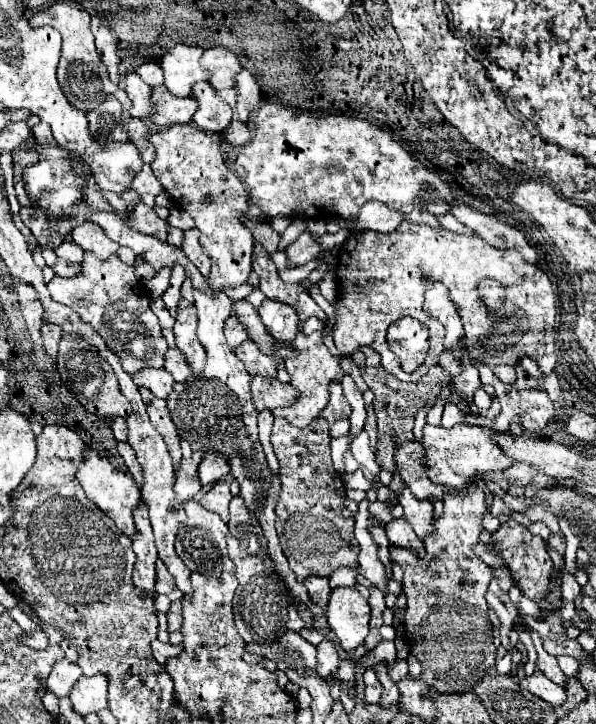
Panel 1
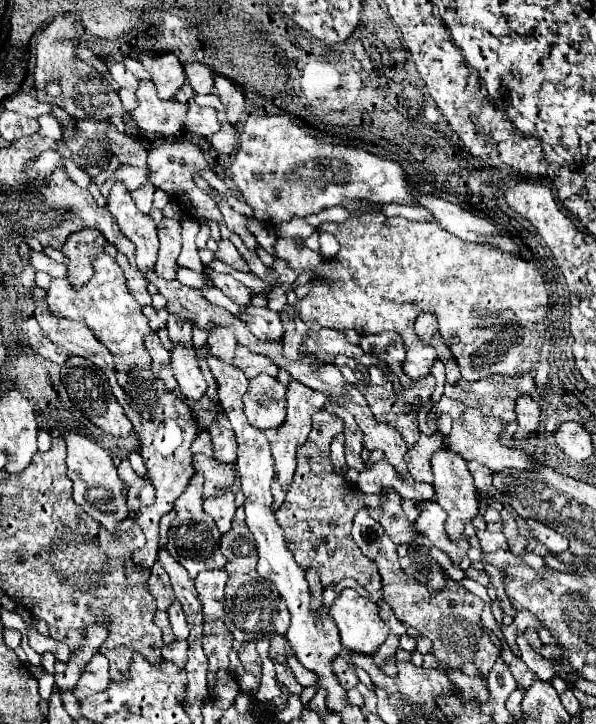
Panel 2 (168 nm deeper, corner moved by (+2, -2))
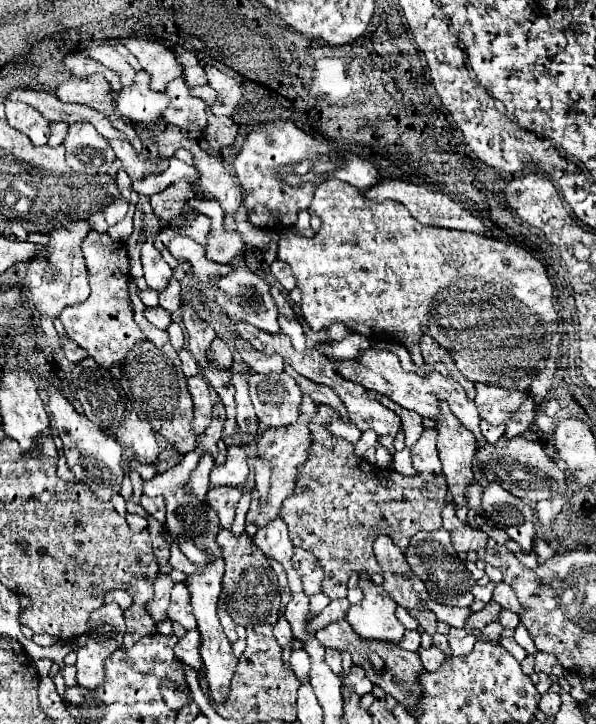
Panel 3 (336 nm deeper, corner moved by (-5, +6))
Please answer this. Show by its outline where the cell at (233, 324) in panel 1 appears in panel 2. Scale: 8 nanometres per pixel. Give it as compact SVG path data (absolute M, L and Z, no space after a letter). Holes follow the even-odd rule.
M226 328L212 330L212 334L208 334L208 348L210 348L212 356L224 360L224 364L232 364L234 348L236 348L236 338Z

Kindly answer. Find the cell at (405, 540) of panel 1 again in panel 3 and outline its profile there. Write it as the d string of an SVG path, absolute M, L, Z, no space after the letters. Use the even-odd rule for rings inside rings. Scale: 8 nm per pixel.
M439 528L433 532L419 532L411 538L409 548L405 552L407 562L411 566L411 570L423 580L425 590L439 602L439 604L447 604L447 606L461 606L461 608L469 608L473 602L473 594L469 592L471 586L475 586L475 580L471 576L471 572L465 568L463 560L459 558L459 554L455 552L455 548L451 546L451 538L449 532Z

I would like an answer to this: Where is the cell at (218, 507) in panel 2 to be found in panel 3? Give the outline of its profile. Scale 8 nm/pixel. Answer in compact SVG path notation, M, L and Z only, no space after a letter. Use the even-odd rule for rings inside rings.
M231 486L209 488L207 502L217 510L217 516L223 528L231 528L239 498L241 498L241 488L231 488Z

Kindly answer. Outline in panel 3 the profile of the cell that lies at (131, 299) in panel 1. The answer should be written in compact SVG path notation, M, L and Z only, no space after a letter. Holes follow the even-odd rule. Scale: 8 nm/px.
M89 232L83 240L83 256L87 262L91 294L85 302L71 304L63 308L61 322L67 336L89 352L89 356L103 368L119 368L125 360L125 354L139 342L145 340L143 332L133 320L133 308L129 300L127 280L129 280L129 262L123 242L115 242L107 232Z

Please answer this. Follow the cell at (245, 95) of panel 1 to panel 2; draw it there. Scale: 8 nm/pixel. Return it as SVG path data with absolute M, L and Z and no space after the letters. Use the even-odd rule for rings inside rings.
M216 76L214 78L214 90L216 96L222 100L222 104L226 106L226 120L230 124L236 124L240 114L244 112L244 94L224 76Z

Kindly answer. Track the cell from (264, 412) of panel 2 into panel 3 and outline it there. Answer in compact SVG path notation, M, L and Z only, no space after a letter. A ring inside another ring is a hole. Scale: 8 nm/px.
M251 374L249 396L259 422L287 426L299 418L301 390L289 374Z

